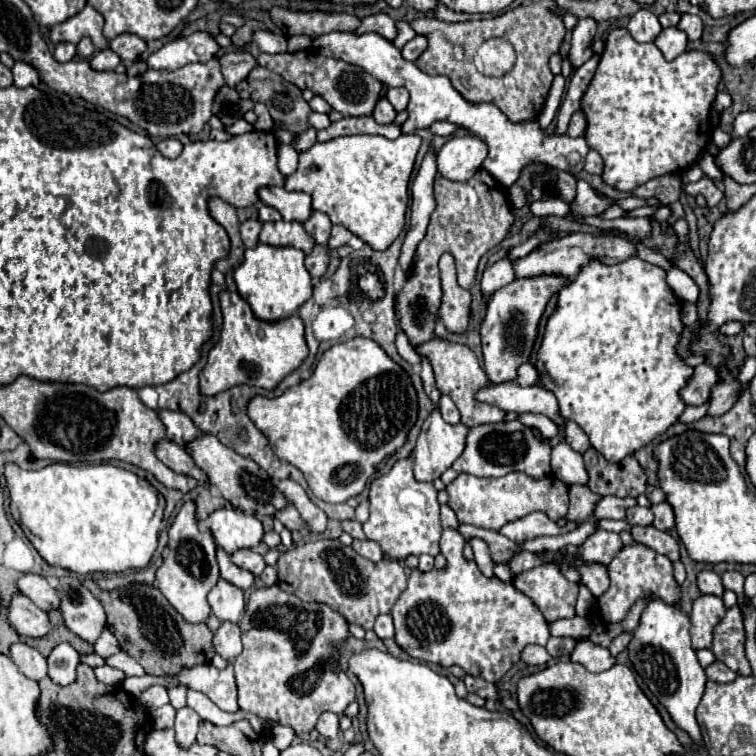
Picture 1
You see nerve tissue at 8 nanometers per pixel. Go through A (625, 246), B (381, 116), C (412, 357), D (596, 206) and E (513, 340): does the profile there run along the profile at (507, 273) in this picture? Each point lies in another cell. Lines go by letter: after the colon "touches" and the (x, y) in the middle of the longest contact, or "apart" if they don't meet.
A: touches (513, 268)
B: apart
C: apart
D: apart
E: touches (500, 287)

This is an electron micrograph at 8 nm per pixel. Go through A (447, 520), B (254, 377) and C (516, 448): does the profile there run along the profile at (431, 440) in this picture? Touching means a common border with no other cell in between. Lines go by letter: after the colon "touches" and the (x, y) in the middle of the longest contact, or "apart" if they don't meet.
A: apart
B: apart
C: touches (463, 448)

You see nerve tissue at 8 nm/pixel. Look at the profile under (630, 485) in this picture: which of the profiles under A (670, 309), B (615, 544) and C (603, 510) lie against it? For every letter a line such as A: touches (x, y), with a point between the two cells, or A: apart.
A: touches (607, 459)
B: apart
C: touches (620, 497)

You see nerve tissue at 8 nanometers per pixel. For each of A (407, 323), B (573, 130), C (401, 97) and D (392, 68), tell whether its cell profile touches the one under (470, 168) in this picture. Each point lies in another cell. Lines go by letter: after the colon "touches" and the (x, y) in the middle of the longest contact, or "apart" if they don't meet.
A: touches (457, 180)
B: apart
C: apart
D: touches (483, 141)

